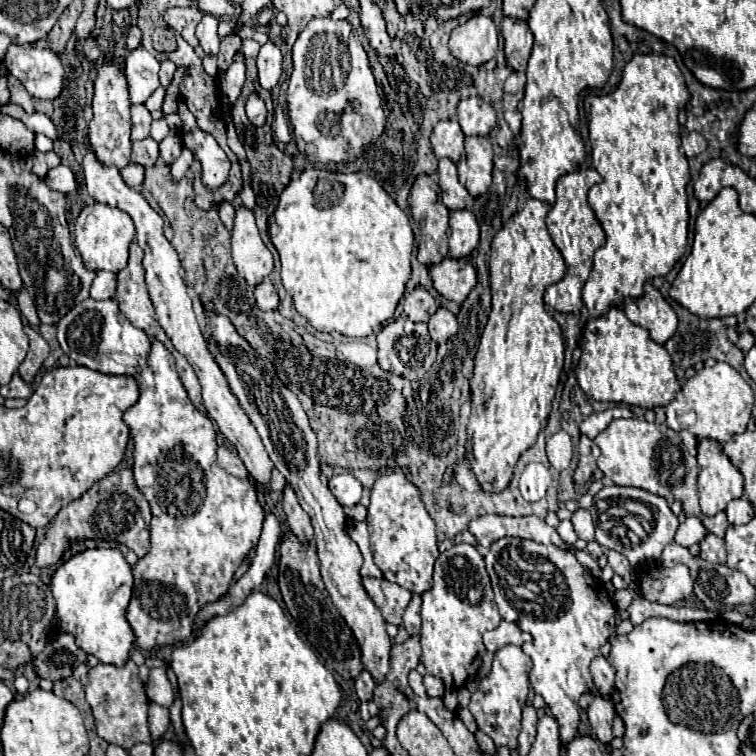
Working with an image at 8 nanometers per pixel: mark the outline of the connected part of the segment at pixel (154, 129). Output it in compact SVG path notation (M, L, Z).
M159 119L159 121L153 121L153 125L151 125L151 137L157 141L157 143L161 143L167 135L169 135L169 125L165 123L165 119Z

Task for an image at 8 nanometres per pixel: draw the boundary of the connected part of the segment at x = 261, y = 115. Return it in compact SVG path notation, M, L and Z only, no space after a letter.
M253 95L253 99L247 99L247 115L257 125L265 123L267 109L265 109L265 103L261 103L261 99L257 99L257 95Z

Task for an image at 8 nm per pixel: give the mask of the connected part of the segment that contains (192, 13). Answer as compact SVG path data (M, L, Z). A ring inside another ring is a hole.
M191 5L191 7L173 7L173 9L167 9L165 15L163 15L167 27L181 33L181 37L191 47L199 45L199 41L195 37L195 27L201 21L201 17L203 17L203 11L199 11L199 7L195 7L195 5Z

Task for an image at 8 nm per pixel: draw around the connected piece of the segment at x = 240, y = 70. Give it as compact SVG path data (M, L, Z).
M237 51L233 55L233 63L229 65L227 73L225 73L225 95L229 95L229 101L235 101L243 89L245 83L245 55L243 51Z

